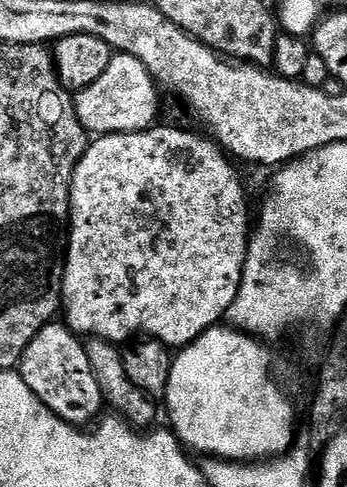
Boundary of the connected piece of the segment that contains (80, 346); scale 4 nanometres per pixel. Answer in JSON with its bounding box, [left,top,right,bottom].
[18,322,106,425]

